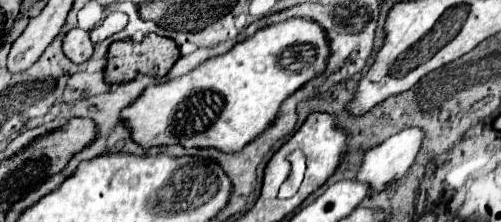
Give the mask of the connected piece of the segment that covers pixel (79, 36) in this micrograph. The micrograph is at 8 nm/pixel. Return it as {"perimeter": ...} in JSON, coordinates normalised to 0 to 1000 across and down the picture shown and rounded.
{"perimeter":[[[142,131],[126,176],[126,230],[146,284],[170,284],[186,248],[186,194],[178,140]]]}

